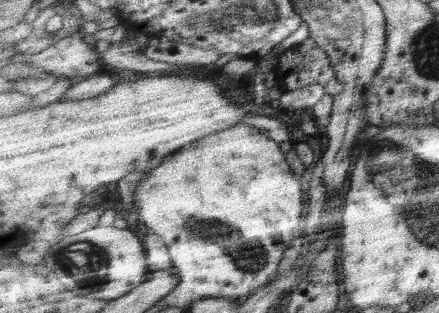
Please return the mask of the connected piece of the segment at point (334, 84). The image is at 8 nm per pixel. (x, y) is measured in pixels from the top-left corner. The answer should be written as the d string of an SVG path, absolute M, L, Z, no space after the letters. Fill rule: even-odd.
M310 36L279 56L275 74L277 85L283 92L291 92L314 83L324 85L326 93L332 97L345 91L346 84L338 79L332 58Z

